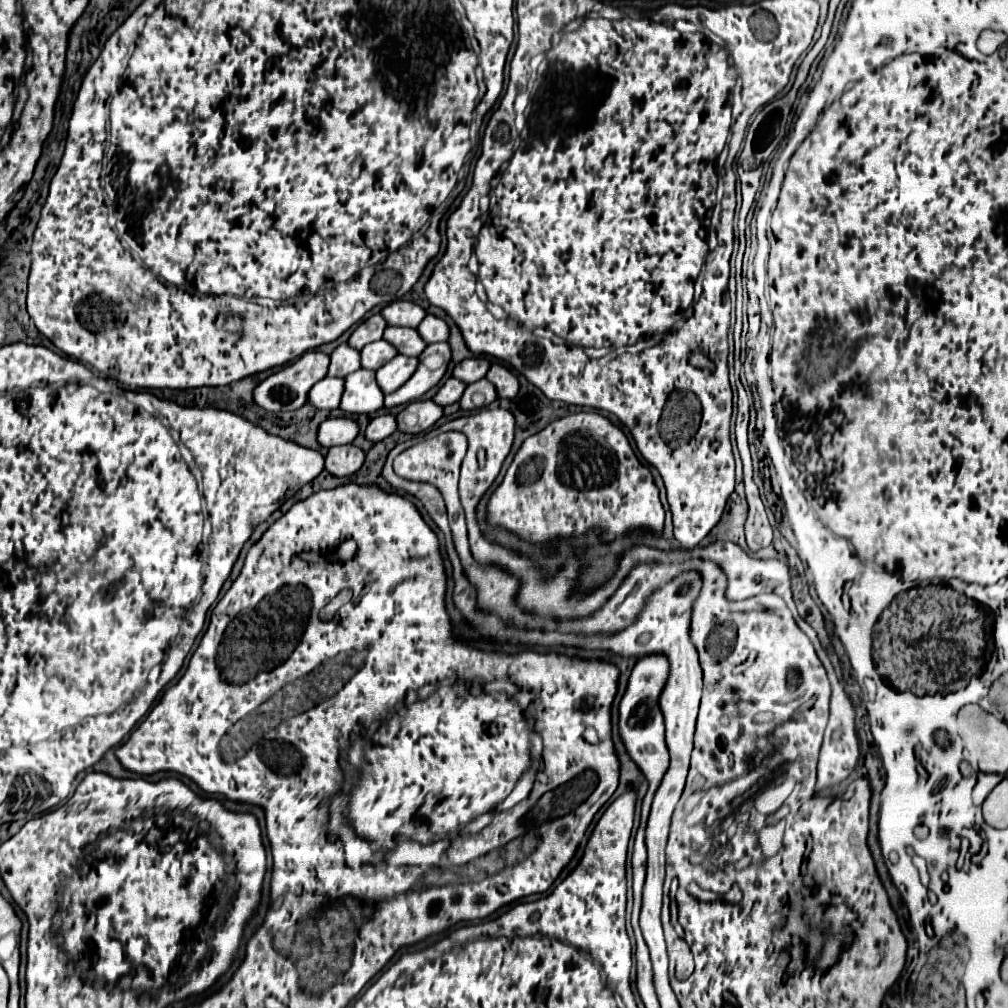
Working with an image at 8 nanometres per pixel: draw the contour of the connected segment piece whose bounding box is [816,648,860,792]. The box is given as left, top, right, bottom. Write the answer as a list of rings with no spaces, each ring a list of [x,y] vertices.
[[[818,648],[818,656],[820,660],[824,662],[826,670],[828,670],[828,678],[830,678],[830,684],[832,684],[832,698],[830,698],[830,720],[828,720],[828,726],[826,726],[826,734],[824,734],[824,742],[822,742],[822,748],[820,748],[820,760],[818,760],[818,780],[816,780],[816,792],[824,790],[824,788],[830,788],[834,784],[840,784],[842,780],[846,780],[850,776],[850,772],[854,770],[856,762],[858,762],[858,736],[856,736],[856,728],[854,728],[854,708],[852,708],[852,702],[850,698],[846,696],[844,688],[840,686],[826,654]]]

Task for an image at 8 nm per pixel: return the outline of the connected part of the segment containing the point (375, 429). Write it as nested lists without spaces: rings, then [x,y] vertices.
[[[380,414],[370,420],[364,436],[368,442],[380,442],[396,430],[396,418],[392,414]]]

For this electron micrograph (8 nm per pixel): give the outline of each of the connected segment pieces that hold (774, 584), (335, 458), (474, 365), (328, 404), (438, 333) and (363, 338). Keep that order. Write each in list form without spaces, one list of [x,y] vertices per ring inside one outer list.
[[[714,542],[706,548],[698,548],[694,550],[694,554],[690,554],[690,558],[710,558],[712,562],[718,562],[718,566],[722,566],[722,572],[726,574],[726,600],[728,602],[738,602],[738,600],[746,600],[764,592],[774,592],[784,598],[788,608],[794,608],[792,592],[790,592],[790,574],[788,574],[788,566],[782,560],[772,560],[772,558],[758,560],[752,554],[746,554],[742,548],[738,548],[732,542]]]
[[[352,444],[334,446],[326,454],[326,470],[332,476],[350,476],[364,462],[364,452]]]
[[[472,356],[472,358],[466,358],[460,364],[456,364],[452,370],[452,376],[462,382],[472,384],[476,380],[482,380],[486,376],[488,368],[490,368],[490,362],[486,362],[484,356]]]
[[[324,378],[312,386],[308,392],[308,402],[318,410],[334,410],[340,404],[340,396],[344,390],[342,378]]]
[[[428,314],[422,324],[418,324],[418,334],[424,338],[426,344],[434,344],[434,342],[444,342],[448,338],[448,326],[444,320]]]
[[[374,314],[374,316],[366,318],[362,324],[356,326],[356,330],[350,334],[346,344],[354,346],[354,350],[362,350],[366,344],[370,344],[374,340],[380,340],[384,328],[386,328],[386,322],[382,320],[382,316]]]

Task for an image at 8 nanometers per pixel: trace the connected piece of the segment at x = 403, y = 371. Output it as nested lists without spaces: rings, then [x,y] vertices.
[[[394,356],[390,362],[386,362],[380,370],[376,370],[376,382],[384,394],[390,394],[398,390],[416,370],[418,358],[408,356]]]

